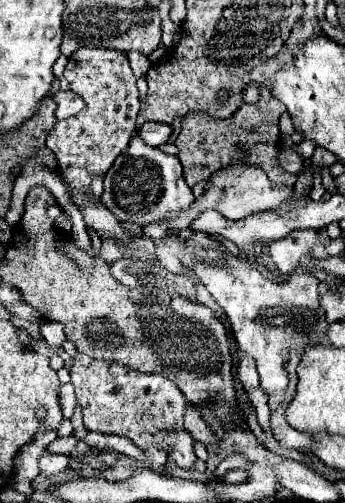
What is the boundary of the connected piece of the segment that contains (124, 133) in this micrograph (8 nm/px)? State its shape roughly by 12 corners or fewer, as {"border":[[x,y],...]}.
{"border":[[78,47],[64,77],[84,99],[46,145],[72,191],[112,167],[136,131],[124,51]]}

